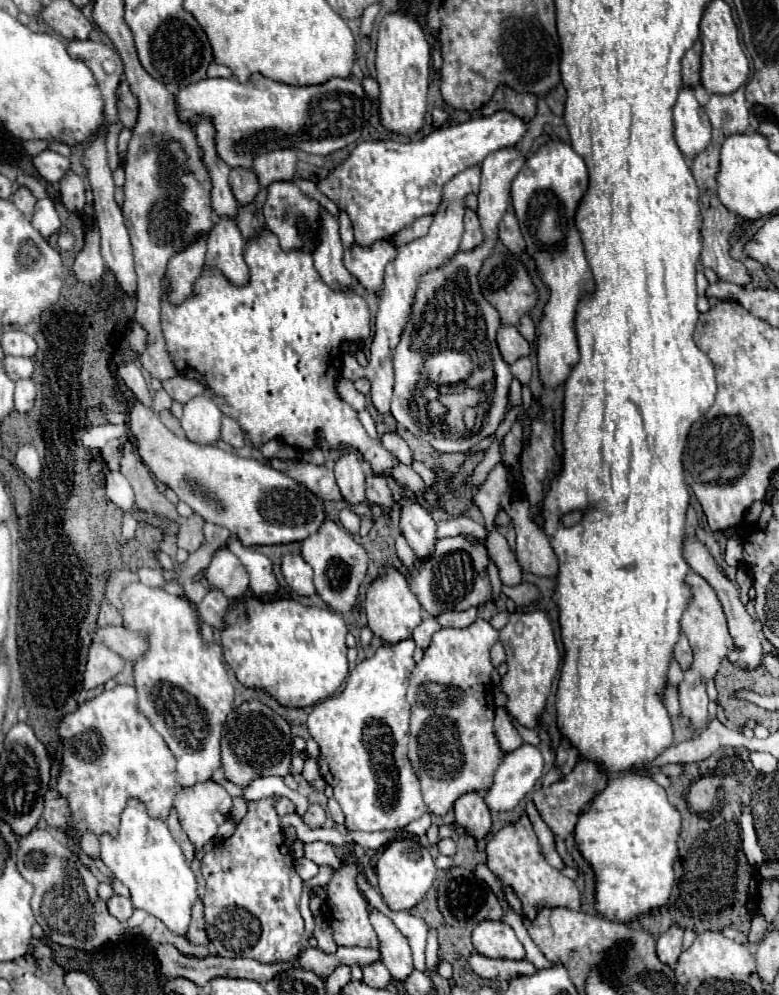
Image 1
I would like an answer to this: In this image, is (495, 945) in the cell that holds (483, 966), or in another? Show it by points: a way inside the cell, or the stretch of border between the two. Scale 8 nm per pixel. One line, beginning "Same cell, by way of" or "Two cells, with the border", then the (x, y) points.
Two cells, with the border (475, 951), (477, 953), (480, 953), (481, 955), (484, 955), (485, 957), (490, 957), (491, 959), (521, 960), (526, 958)

